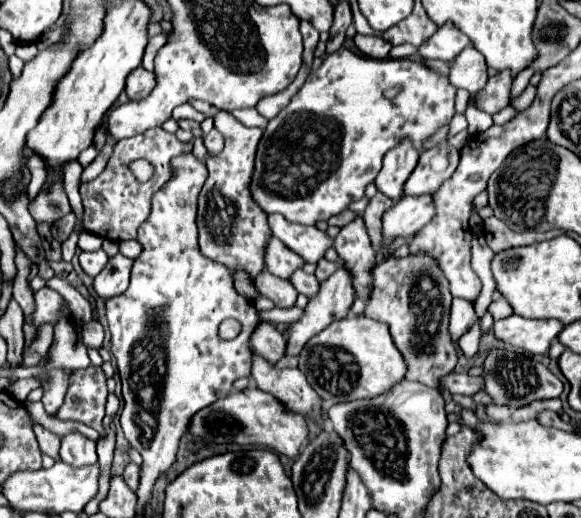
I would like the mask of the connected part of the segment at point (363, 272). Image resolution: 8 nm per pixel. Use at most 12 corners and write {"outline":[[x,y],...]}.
{"outline":[[363,220],[343,226],[333,248],[351,272],[355,294],[369,298],[375,248]]}

